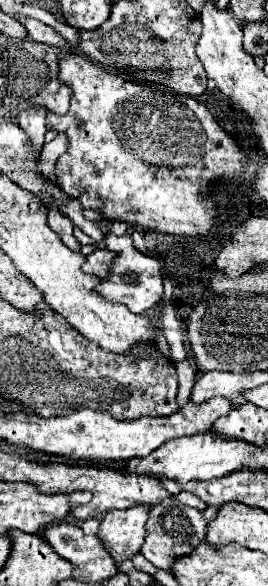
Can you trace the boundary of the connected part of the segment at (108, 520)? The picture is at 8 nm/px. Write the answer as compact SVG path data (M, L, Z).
M127 508L127 512L107 512L101 520L97 538L115 562L135 556L145 542L145 522L149 508Z

